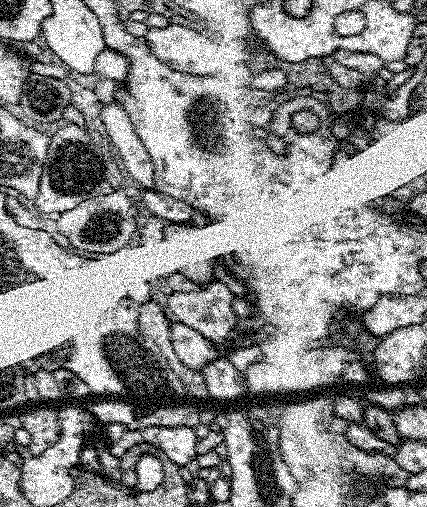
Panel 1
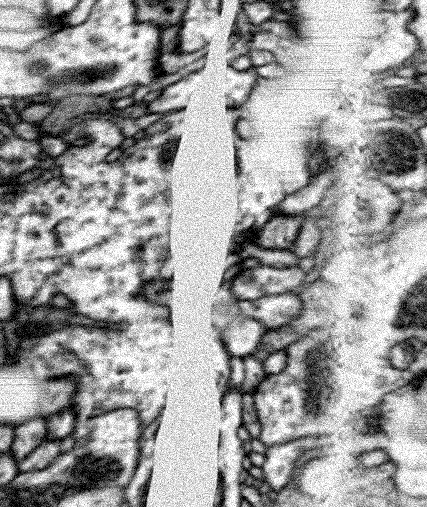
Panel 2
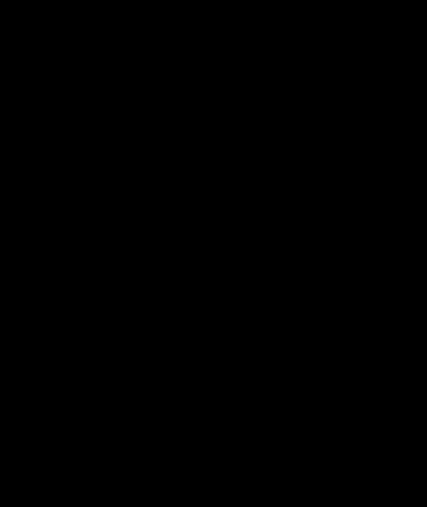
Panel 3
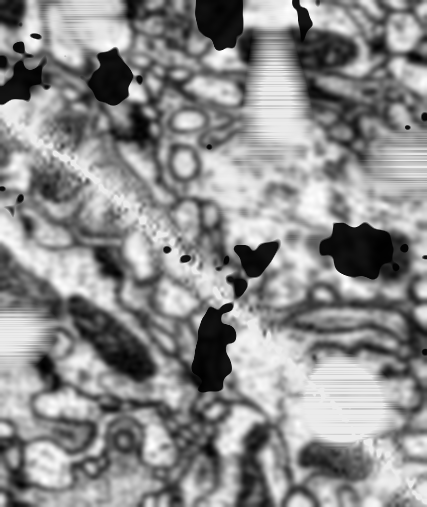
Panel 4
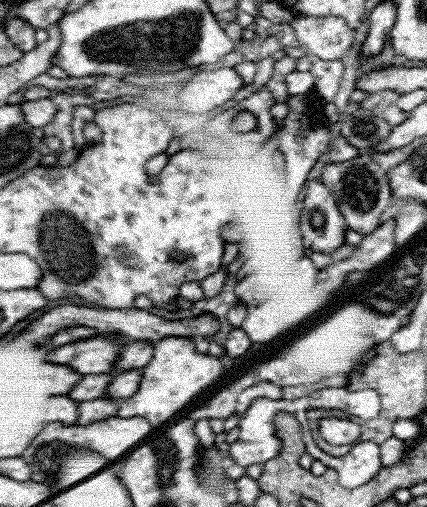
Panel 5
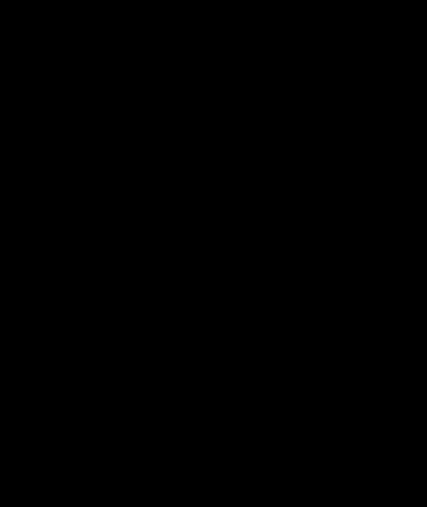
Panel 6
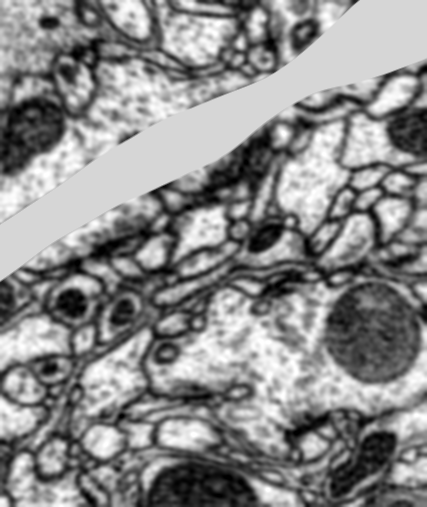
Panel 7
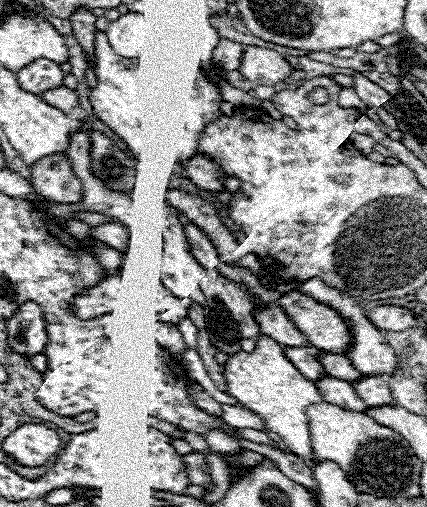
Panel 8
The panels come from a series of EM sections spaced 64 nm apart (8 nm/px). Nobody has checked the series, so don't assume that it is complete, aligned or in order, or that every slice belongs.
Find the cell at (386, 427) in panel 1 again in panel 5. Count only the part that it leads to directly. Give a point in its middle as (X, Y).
(92, 387)

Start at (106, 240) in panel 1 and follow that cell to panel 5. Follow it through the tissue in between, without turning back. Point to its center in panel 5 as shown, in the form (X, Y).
(322, 226)

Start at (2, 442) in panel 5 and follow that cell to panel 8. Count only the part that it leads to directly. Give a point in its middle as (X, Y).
(426, 438)

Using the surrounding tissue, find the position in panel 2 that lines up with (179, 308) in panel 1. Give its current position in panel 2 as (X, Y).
(288, 285)

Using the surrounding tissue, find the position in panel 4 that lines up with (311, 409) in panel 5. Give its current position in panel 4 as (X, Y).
(97, 414)

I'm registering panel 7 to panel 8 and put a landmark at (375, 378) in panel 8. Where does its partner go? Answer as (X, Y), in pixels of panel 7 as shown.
(389, 198)

